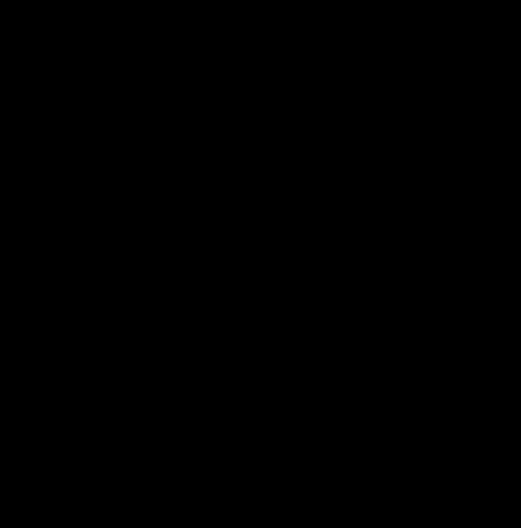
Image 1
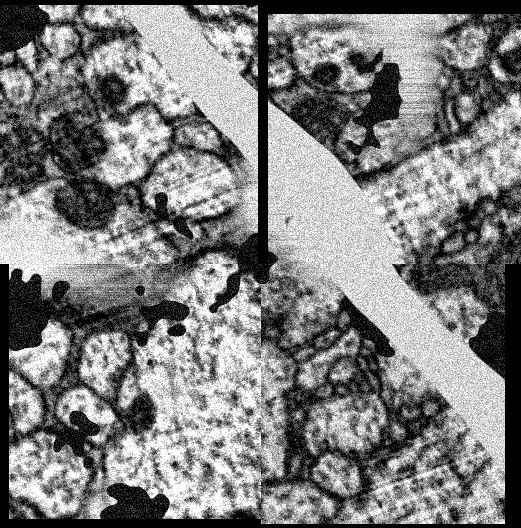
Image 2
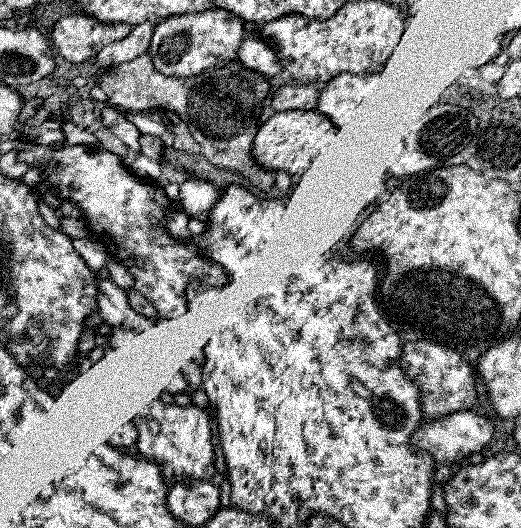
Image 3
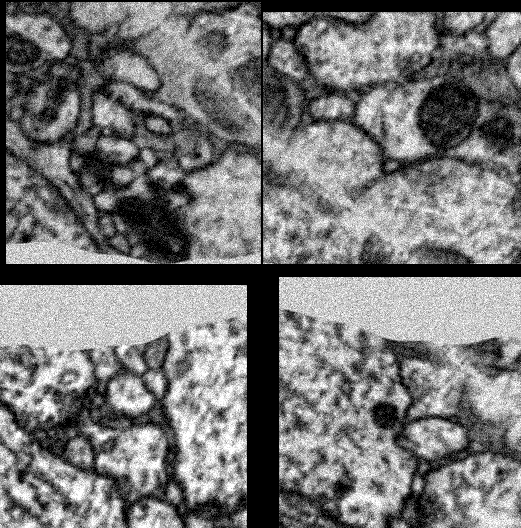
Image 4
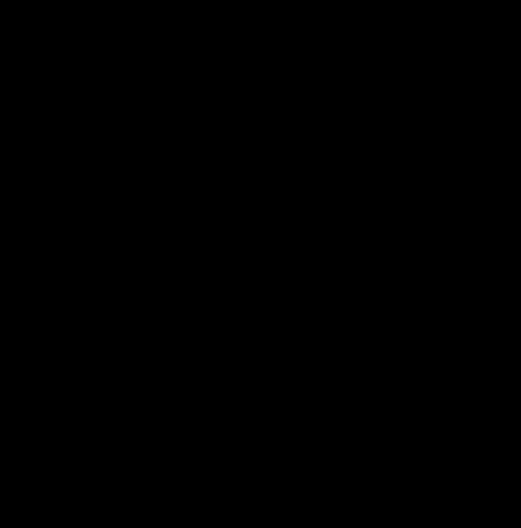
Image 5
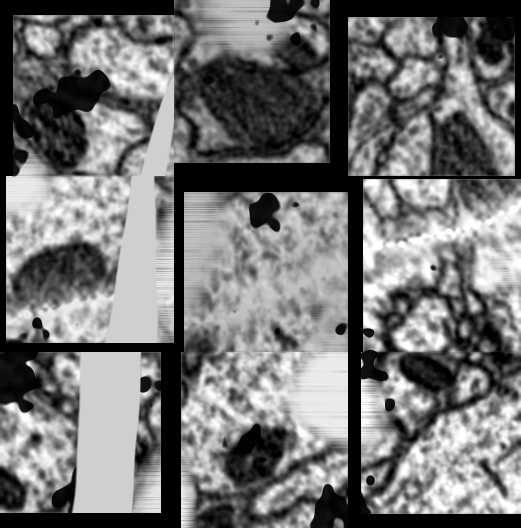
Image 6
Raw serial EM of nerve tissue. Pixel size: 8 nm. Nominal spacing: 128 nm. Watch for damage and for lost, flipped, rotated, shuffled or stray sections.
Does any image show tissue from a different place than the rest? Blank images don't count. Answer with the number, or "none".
none

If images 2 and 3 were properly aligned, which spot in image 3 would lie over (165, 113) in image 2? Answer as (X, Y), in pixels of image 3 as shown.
(319, 78)

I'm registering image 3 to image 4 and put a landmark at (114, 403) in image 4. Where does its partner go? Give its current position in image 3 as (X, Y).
(113, 337)

